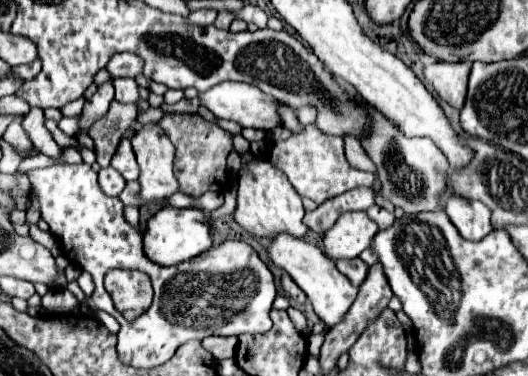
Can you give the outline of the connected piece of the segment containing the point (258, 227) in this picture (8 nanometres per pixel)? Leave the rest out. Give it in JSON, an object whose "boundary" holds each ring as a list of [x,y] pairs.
{"boundary":[[[250,150],[242,152],[240,158],[246,168],[240,170],[240,178],[238,178],[238,206],[234,212],[234,220],[244,230],[248,230],[264,248],[270,244],[272,234],[280,234],[280,232],[288,232],[296,238],[304,238],[308,228],[302,222],[304,218],[302,198],[290,186],[290,182],[286,182],[282,170],[272,166],[268,160],[256,158]]]}

